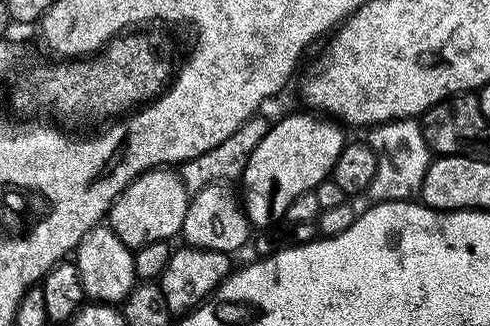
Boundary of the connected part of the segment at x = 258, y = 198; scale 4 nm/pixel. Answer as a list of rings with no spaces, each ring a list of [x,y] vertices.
[[[315,112],[306,113],[291,114],[288,118],[281,119],[276,126],[275,123],[268,125],[265,140],[261,140],[257,148],[253,148],[253,156],[249,156],[249,164],[245,164],[241,179],[241,201],[252,227],[271,228],[280,220],[286,219],[289,204],[293,204],[297,196],[314,190],[317,184],[329,178],[333,164],[337,164],[337,156],[341,156],[341,148],[345,145],[344,127],[330,117],[320,116]]]

